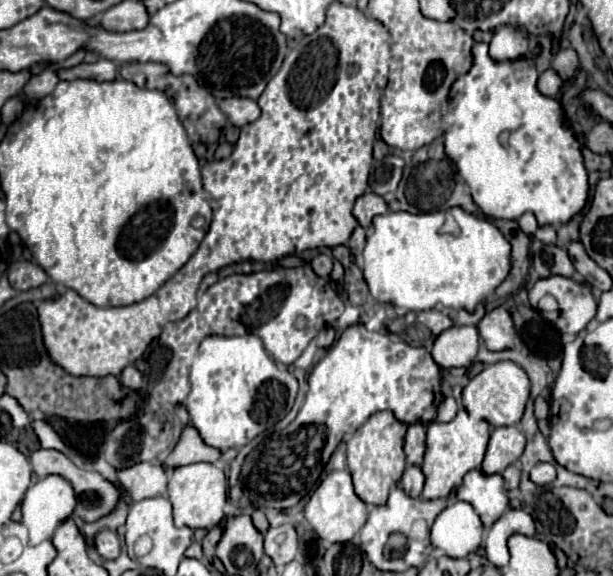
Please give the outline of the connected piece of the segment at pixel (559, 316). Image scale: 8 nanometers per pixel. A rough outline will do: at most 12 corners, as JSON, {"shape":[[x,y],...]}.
{"shape":[[559,274],[529,290],[537,308],[547,294],[559,308],[545,312],[561,332],[579,334],[597,312],[587,284]]}

